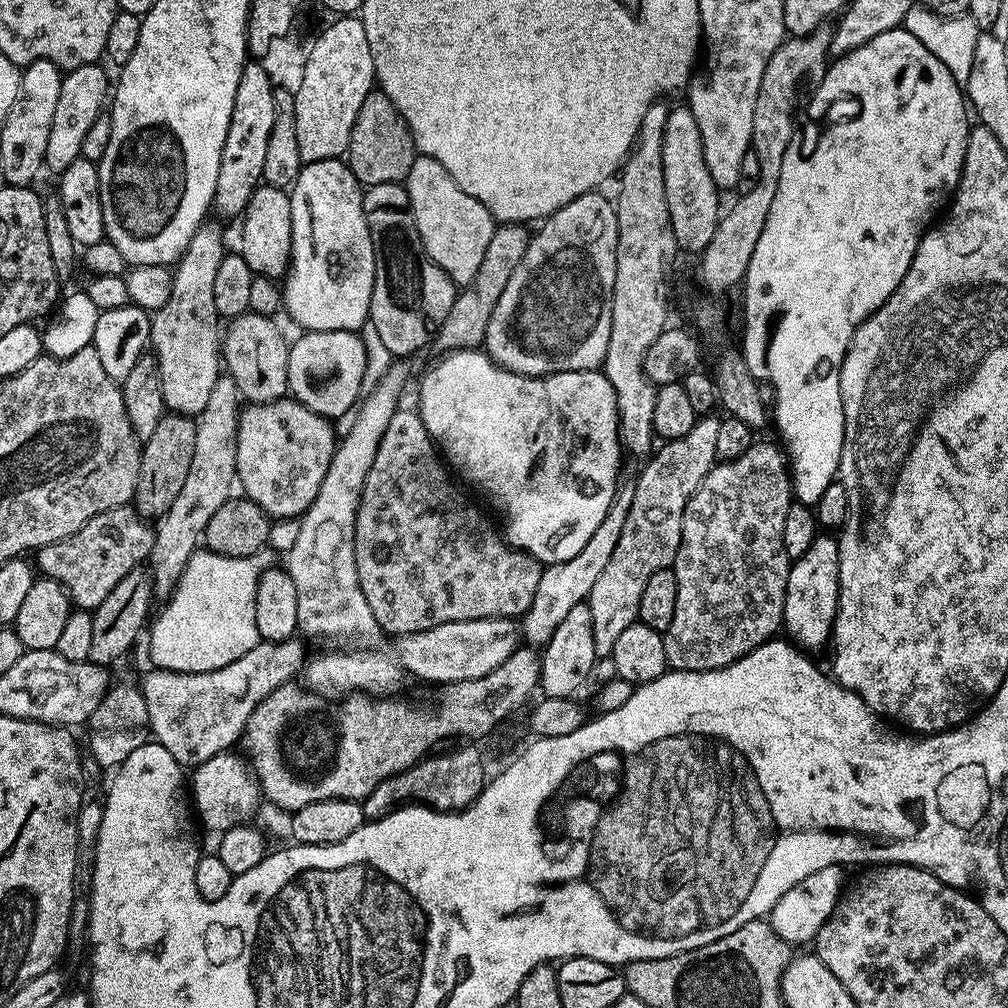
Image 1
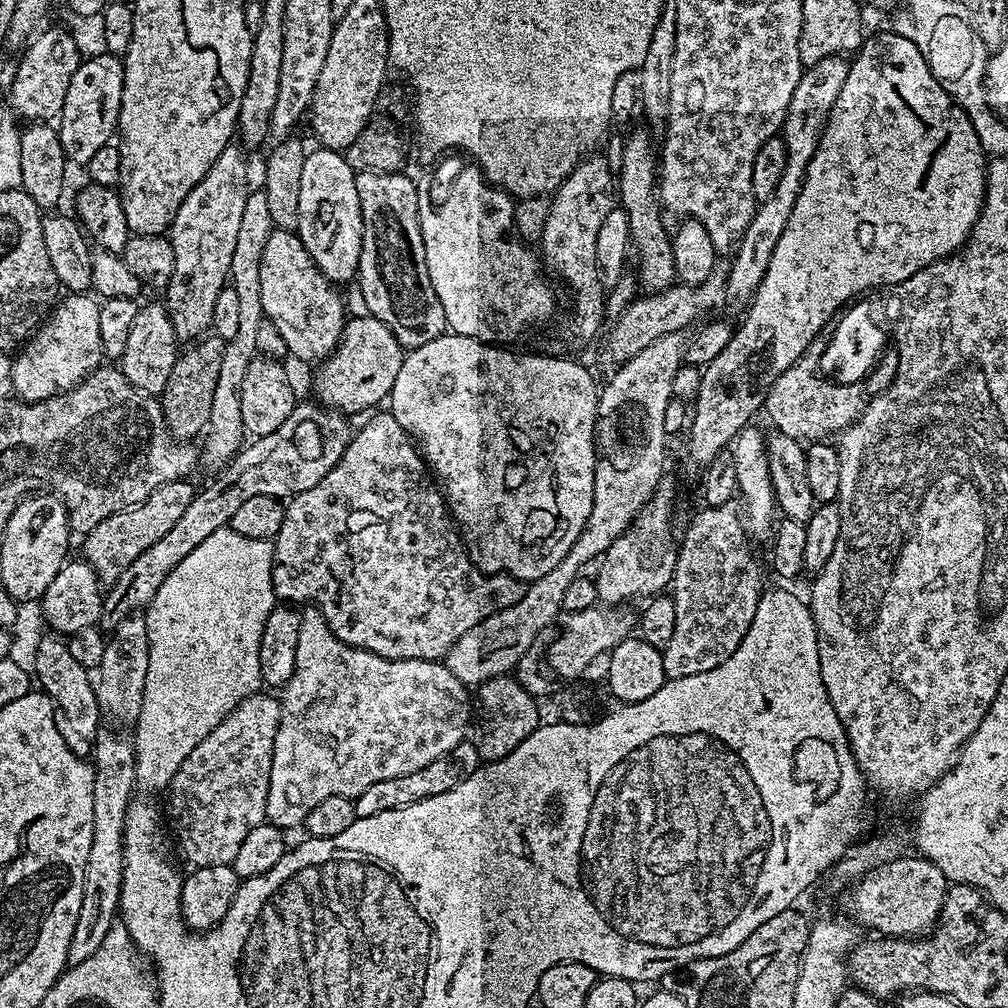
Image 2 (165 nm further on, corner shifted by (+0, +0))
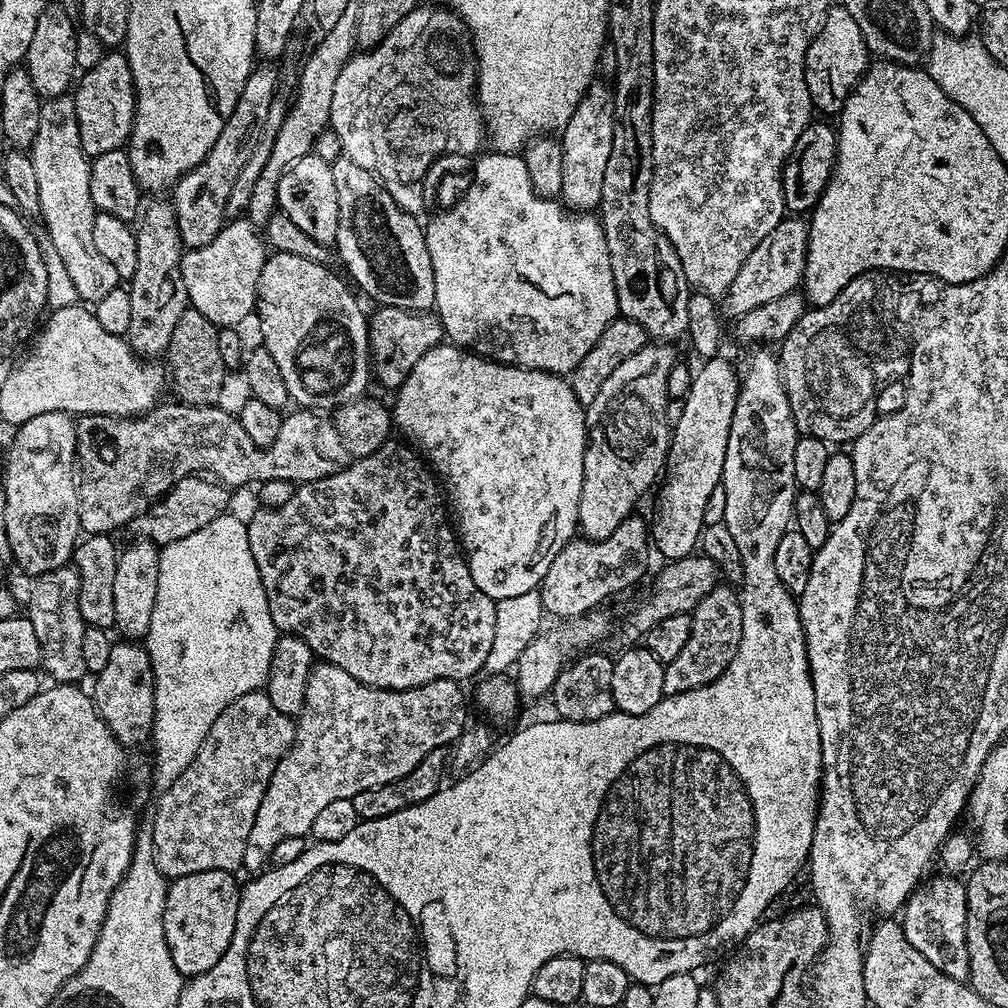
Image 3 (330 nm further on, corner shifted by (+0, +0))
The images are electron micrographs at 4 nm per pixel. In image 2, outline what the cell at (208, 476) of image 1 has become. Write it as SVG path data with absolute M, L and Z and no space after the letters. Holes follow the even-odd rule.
M263 190L249 191L228 271L230 286L239 297L239 329L235 332L234 338L224 341L225 350L219 366L218 384L214 389L210 420L203 437L203 467L205 464L208 468L216 468L215 470L223 469L240 451L246 440L242 426L242 382L246 378L246 369L250 367L250 362L258 355L254 338L258 331L258 322L265 319L262 310L262 253L266 250L266 241L273 231L274 225L266 203L266 194Z

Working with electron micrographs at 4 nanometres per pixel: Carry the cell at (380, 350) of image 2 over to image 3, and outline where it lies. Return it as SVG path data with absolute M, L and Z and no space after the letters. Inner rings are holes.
M383 306L375 309L377 312L371 313L368 320L368 351L370 353L370 368L376 376L391 390L399 389L400 384L410 374L410 370L414 370L414 366L418 362L418 358L422 358L422 354L426 354L430 349L435 348L437 344L445 339L444 327L439 316L435 311L411 312L410 310L402 310L401 308L386 308Z

